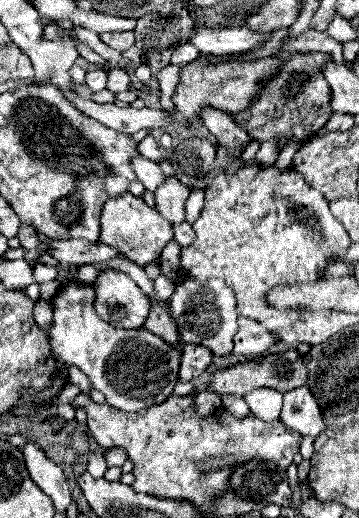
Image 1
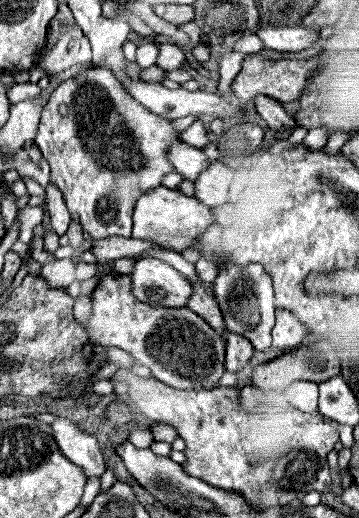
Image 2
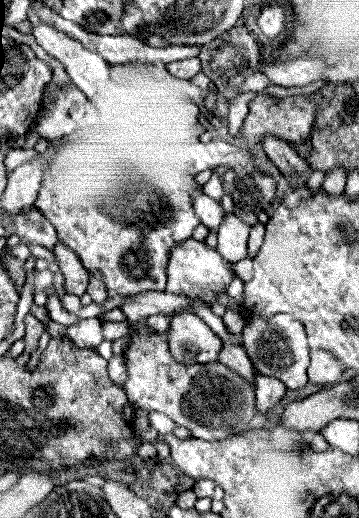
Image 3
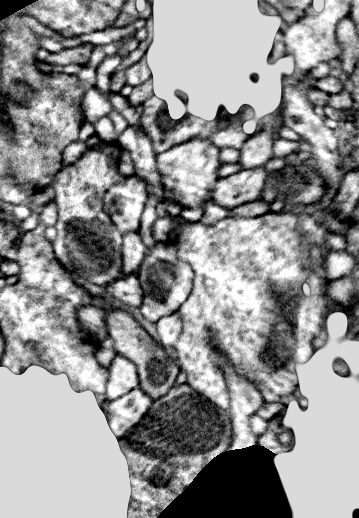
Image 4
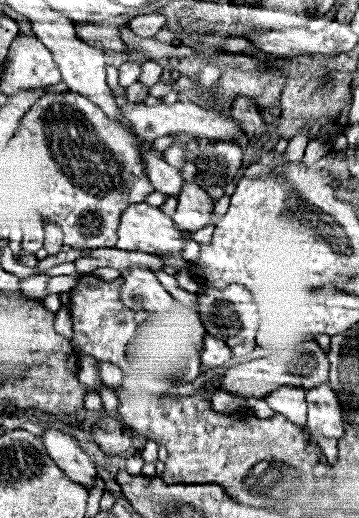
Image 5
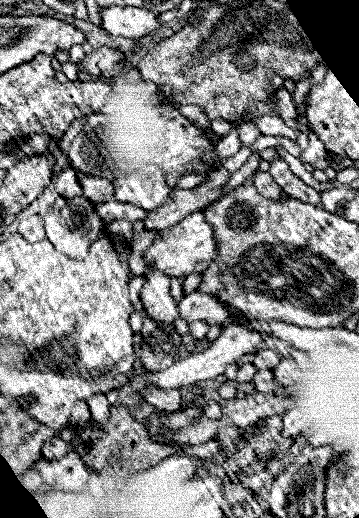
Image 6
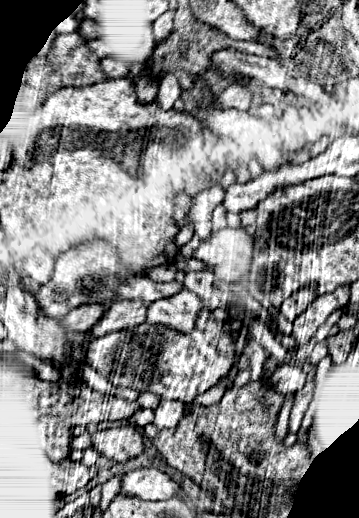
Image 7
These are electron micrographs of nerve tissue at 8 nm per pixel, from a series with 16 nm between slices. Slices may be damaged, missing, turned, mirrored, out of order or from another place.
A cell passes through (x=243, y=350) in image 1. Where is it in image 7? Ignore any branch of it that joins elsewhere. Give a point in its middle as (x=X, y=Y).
(x=38, y=268)

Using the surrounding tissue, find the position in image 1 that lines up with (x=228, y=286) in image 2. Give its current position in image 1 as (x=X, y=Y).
(x=185, y=300)

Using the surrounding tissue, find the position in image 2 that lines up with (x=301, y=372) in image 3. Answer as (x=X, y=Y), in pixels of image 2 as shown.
(x=267, y=333)

